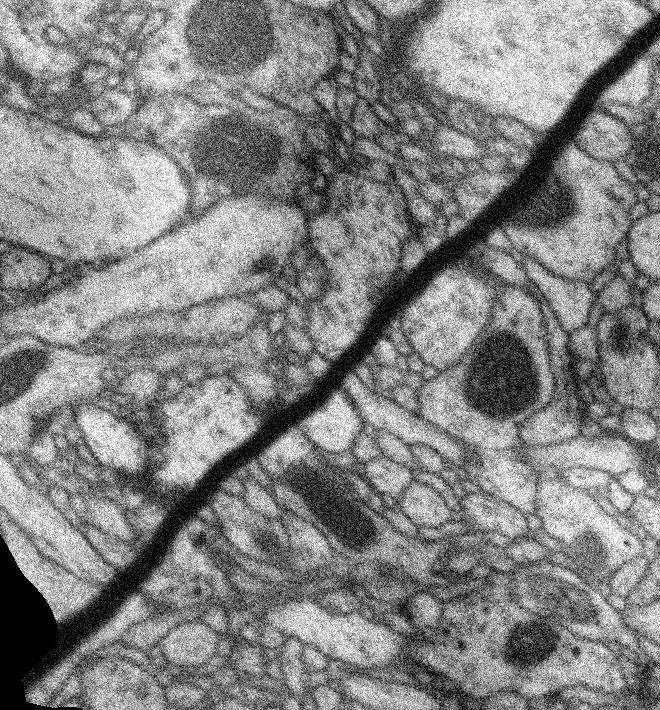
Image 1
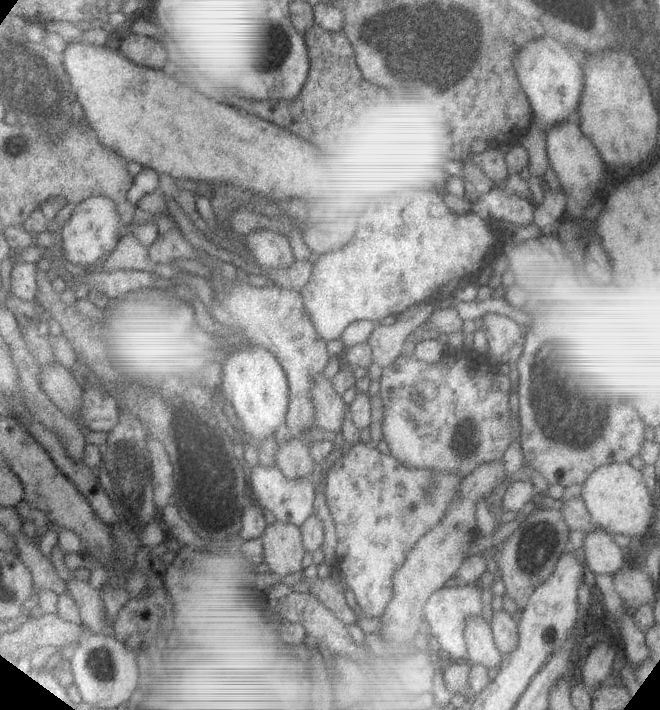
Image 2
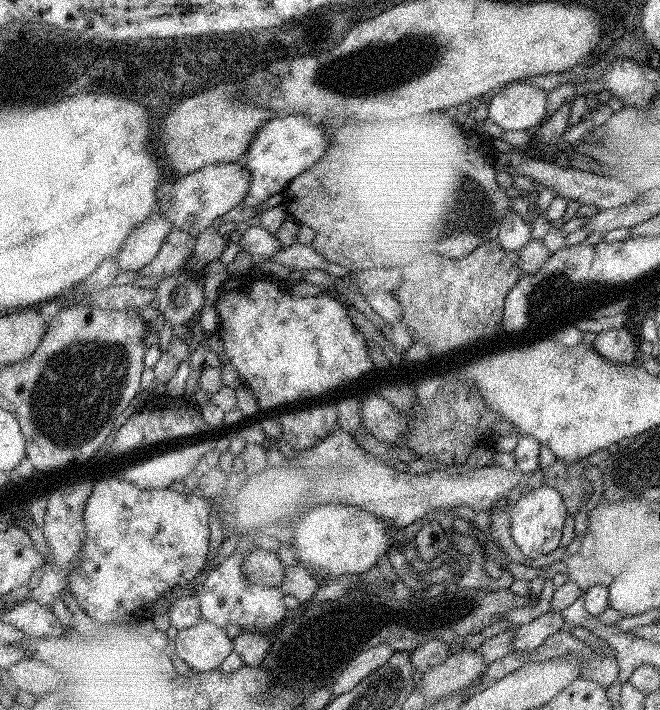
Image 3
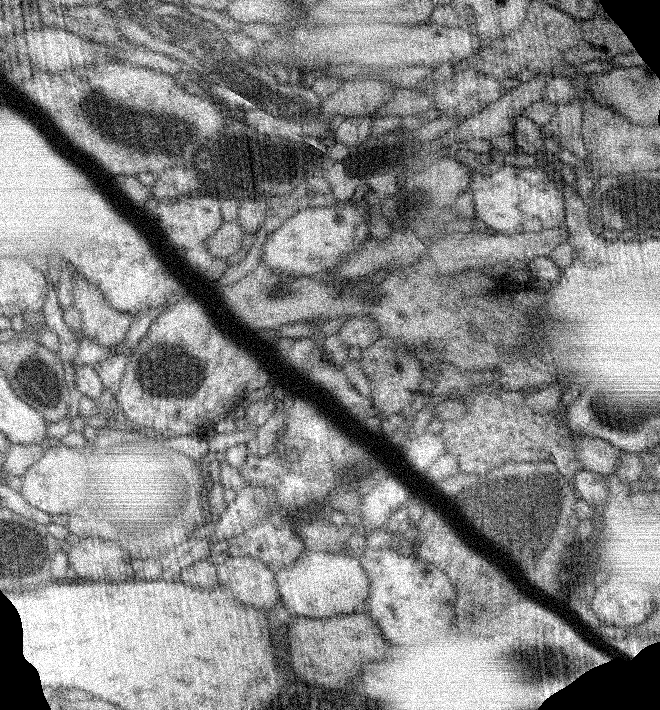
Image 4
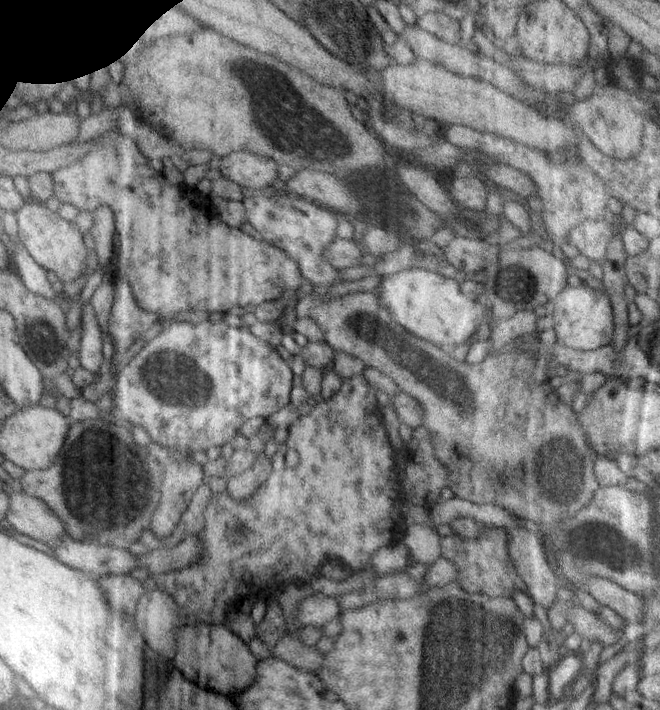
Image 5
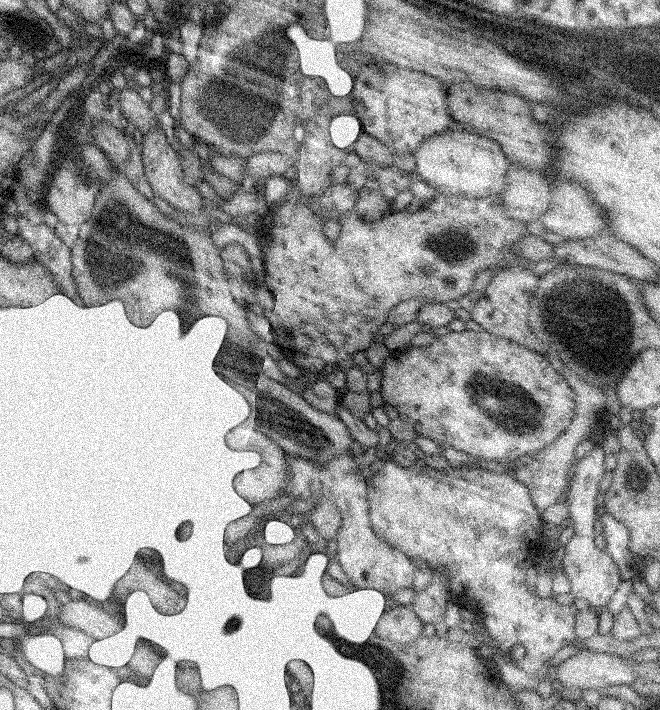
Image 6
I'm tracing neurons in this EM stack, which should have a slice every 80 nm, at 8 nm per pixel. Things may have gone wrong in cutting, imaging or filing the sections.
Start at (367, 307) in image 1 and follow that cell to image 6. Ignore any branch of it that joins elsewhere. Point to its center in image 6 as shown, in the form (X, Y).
(320, 296)

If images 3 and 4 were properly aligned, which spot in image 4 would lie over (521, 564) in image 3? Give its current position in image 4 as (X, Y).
(485, 165)

